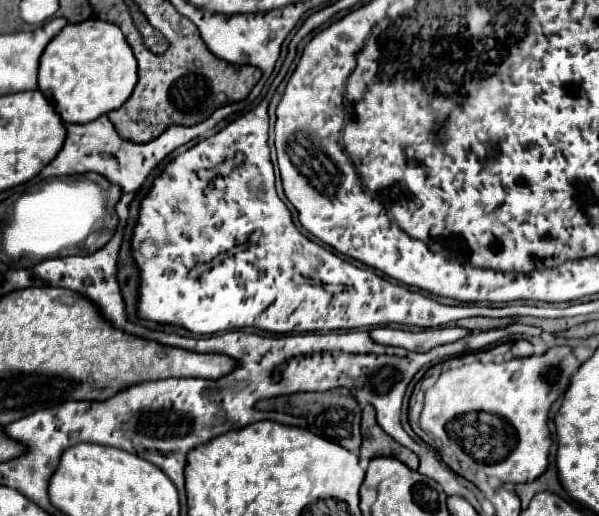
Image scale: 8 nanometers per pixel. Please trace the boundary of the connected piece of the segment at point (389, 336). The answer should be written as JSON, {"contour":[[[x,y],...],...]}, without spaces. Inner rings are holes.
{"contour":[[[445,326],[445,328],[429,328],[429,330],[391,330],[391,328],[375,328],[371,330],[371,338],[379,344],[401,346],[415,352],[427,352],[435,346],[457,342],[469,336],[471,330],[461,326]]]}

